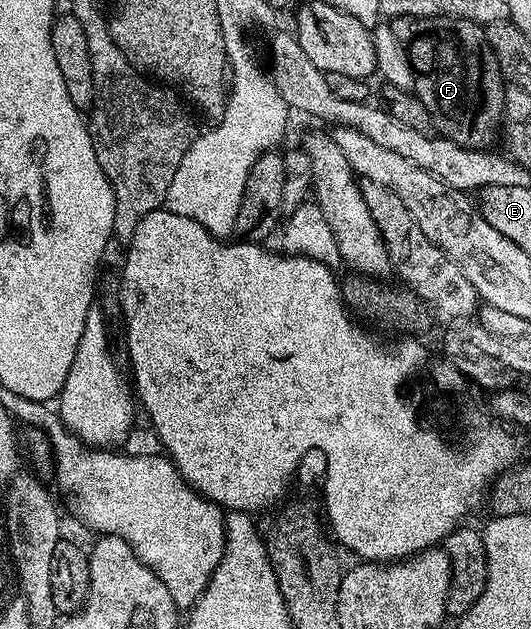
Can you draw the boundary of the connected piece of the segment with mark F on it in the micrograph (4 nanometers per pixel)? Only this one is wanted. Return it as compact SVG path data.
M401 16L390 19L389 25L411 61L416 73L413 92L431 114L434 133L465 148L494 147L501 130L507 86L497 56L487 42L486 29L477 22L446 16Z

